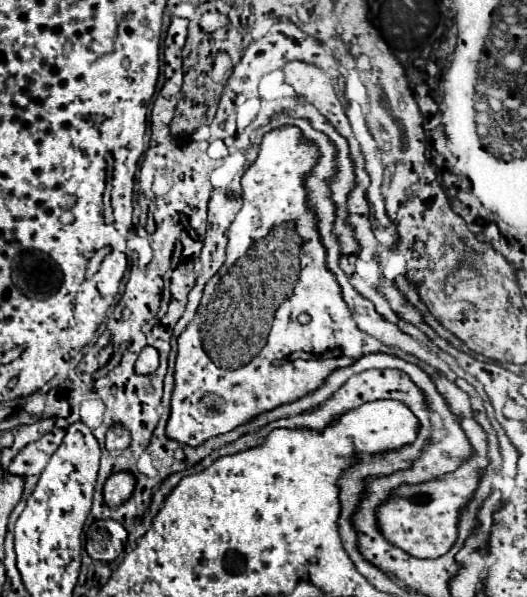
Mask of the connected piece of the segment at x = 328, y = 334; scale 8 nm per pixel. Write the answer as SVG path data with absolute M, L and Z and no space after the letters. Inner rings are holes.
M295 125L269 131L257 161L241 179L243 207L229 227L227 259L205 285L197 309L197 313L205 309L201 337L197 317L179 335L175 391L167 421L169 439L197 447L263 411L315 391L333 369L347 367L365 353L393 353L405 361L413 359L357 327L341 287L327 267L327 249L317 231L319 219L307 203L305 179L319 159L319 147L301 139L303 133ZM301 313L307 313L307 321L299 321ZM245 325L251 327L249 333Z

